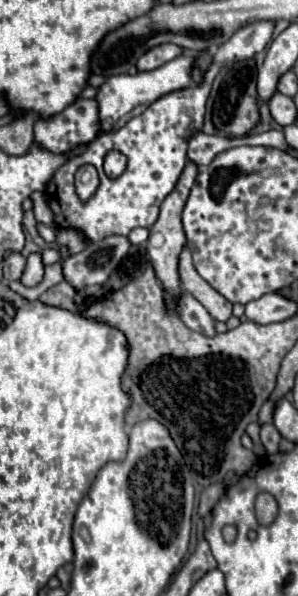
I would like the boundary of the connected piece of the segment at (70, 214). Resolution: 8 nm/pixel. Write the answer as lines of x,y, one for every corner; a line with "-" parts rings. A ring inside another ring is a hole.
256,21
254,25
246,25
238,29
228,43
224,43
218,53
214,55
212,67
206,71
204,83
168,93
154,101
142,115
132,117
122,129
110,133
100,129
96,99
80,99
62,113
54,115
48,121
34,123
34,137
42,149
50,149
50,153
70,153
70,149
78,149
84,145
80,155
74,155
54,173
50,185
46,185
46,199
54,213
54,225
60,229
76,229
86,241
100,241
106,235
118,233
128,235
136,227
152,227
160,213
160,203
166,195
172,193
182,169
188,163
186,145
190,137
202,131
204,113
206,113
206,99
210,93
212,79
218,73
218,67
226,61
242,61
250,59
256,53
264,51
272,41
276,21
-
110,151
120,151
128,163
120,177
112,179
104,173
104,157
-
82,165
94,165
100,173
100,187
88,203
80,203
74,191
74,173

